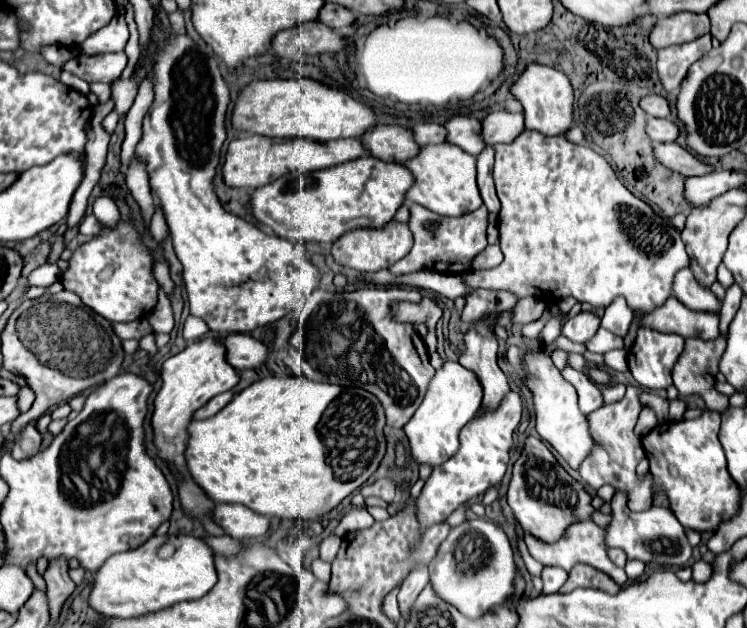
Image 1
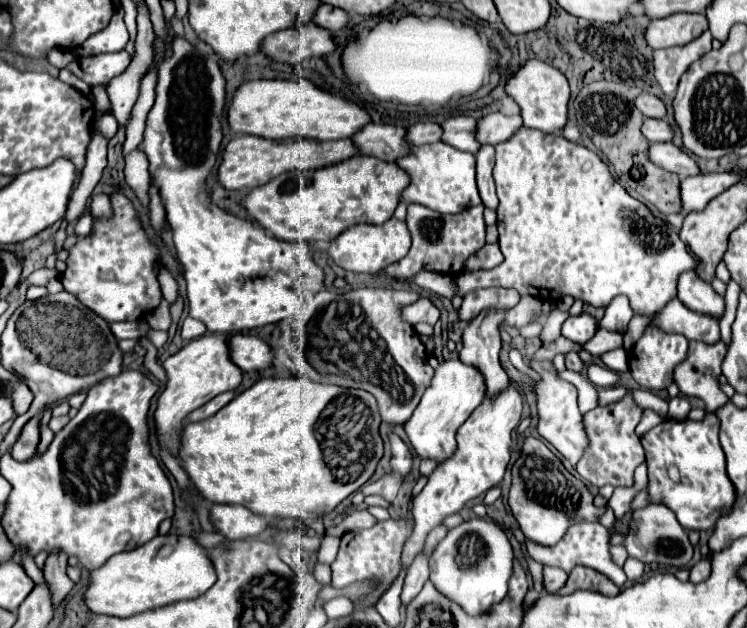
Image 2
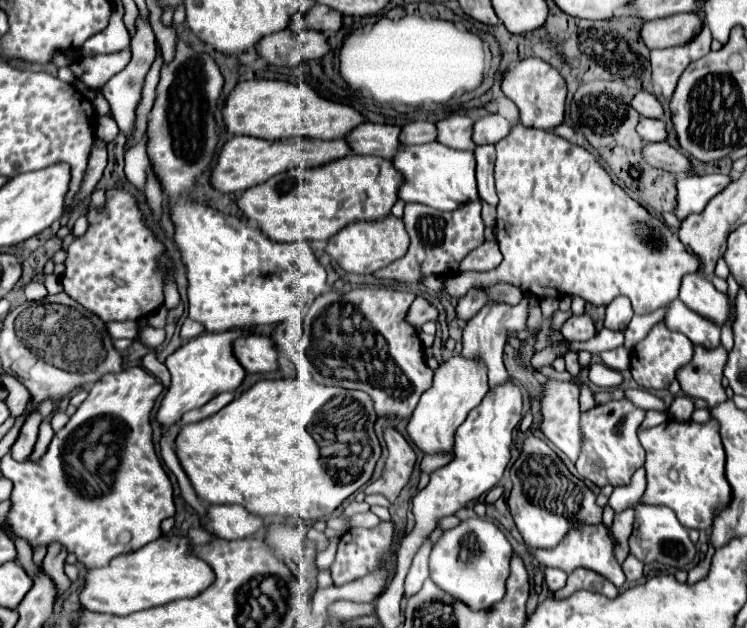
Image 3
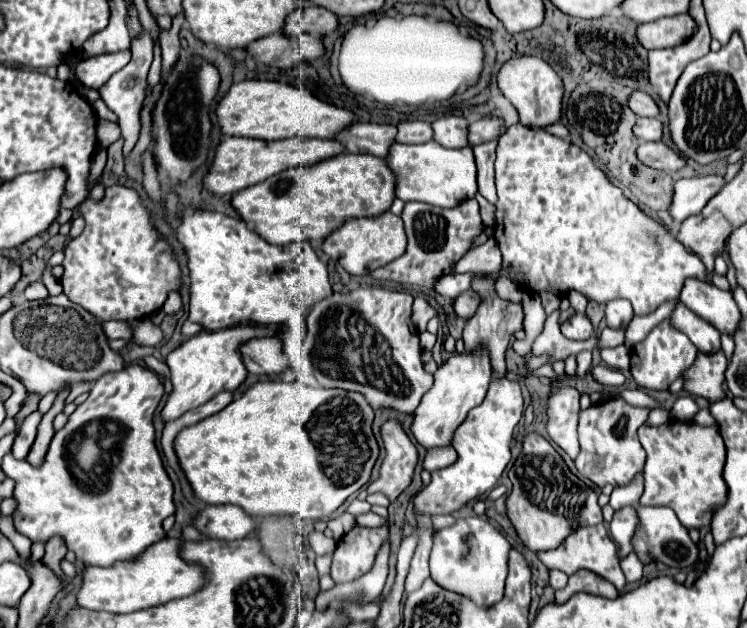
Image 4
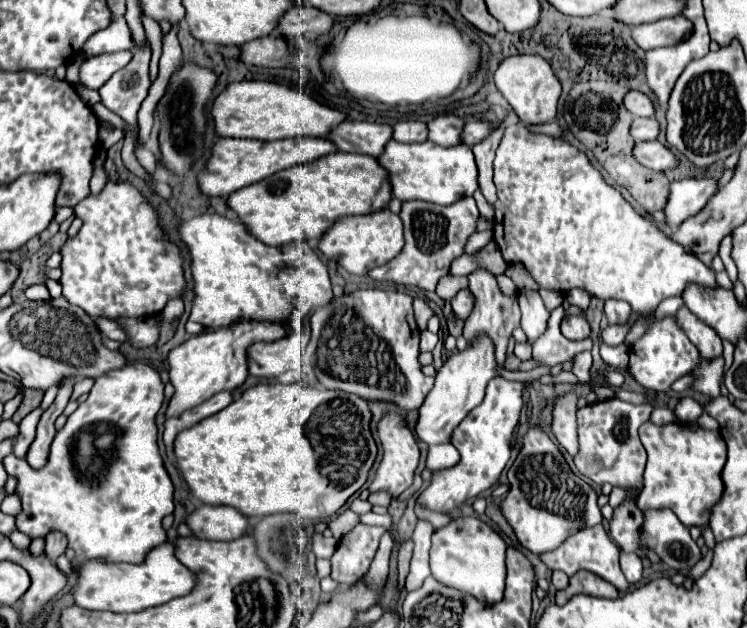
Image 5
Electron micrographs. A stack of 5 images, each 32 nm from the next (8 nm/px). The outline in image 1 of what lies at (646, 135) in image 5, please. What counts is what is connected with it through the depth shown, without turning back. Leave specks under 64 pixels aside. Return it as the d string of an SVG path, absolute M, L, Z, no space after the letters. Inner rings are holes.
M650 118L648 120L648 136L652 142L676 142L682 134L682 128L668 118Z

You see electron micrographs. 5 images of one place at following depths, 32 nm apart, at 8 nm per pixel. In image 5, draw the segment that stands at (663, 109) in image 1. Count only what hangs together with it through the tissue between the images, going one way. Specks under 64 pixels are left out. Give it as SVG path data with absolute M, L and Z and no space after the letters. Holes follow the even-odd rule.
M628 92L628 96L624 98L624 106L634 114L634 116L654 116L656 114L656 108L652 104L652 100L642 94L642 92Z

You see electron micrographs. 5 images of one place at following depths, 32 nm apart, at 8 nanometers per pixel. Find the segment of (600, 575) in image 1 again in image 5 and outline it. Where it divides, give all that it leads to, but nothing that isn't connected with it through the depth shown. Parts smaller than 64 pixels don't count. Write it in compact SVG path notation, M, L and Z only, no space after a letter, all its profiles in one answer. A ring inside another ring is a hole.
M588 570L576 572L570 578L568 588L556 592L556 604L562 606L576 594L592 594L592 596L598 596L598 598L618 598L620 596L618 590L610 582L606 582L604 578L600 578L600 576L596 576Z

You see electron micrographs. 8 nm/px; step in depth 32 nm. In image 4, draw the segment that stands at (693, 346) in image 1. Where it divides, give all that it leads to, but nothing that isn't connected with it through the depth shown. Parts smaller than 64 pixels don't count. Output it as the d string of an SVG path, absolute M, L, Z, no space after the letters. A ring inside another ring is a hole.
M698 350L698 356L694 360L694 364L682 372L682 380L684 380L684 390L692 396L702 396L706 398L710 404L724 400L724 370L726 370L726 356L724 350L712 352L712 354L704 354Z

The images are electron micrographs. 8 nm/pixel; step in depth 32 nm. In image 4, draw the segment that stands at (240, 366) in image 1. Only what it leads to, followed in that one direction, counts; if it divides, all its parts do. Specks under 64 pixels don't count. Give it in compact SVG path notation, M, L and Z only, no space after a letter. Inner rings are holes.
M252 338L240 344L240 356L250 374L280 374L288 362L278 338Z

